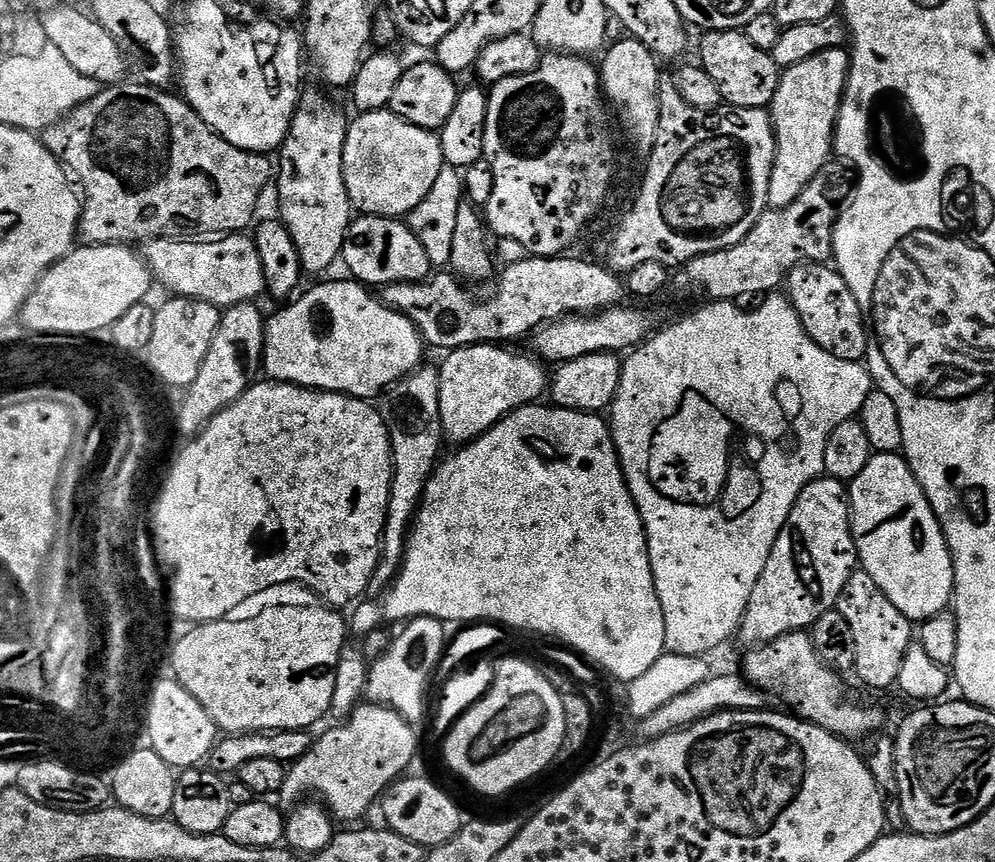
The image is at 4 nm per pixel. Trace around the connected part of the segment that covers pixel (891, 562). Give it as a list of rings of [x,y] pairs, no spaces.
[[[894,452],[873,454],[870,462],[866,462],[866,470],[850,482],[848,506],[852,510],[852,537],[859,567],[878,582],[878,590],[882,590],[882,594],[913,622],[934,618],[934,614],[945,611],[953,603],[956,591],[952,555],[942,526],[903,455]]]

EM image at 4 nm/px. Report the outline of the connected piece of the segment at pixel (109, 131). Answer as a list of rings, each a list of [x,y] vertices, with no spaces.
[[[124,82],[119,86],[106,86],[101,89],[90,102],[75,108],[68,116],[63,116],[54,126],[45,128],[42,139],[45,147],[53,152],[61,164],[67,166],[78,179],[84,183],[82,191],[82,211],[78,236],[85,245],[123,244],[136,246],[149,240],[194,240],[207,241],[209,238],[219,238],[229,234],[240,234],[252,220],[256,212],[256,203],[264,192],[264,187],[271,185],[274,180],[274,164],[267,155],[258,152],[243,152],[226,142],[179,95],[171,96],[171,91],[163,88],[152,88],[141,82]]]

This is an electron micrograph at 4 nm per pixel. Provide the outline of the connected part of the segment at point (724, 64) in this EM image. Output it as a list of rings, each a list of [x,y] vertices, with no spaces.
[[[735,28],[722,30],[721,32],[708,30],[701,36],[704,37],[700,40],[698,63],[701,68],[706,70],[706,74],[710,74],[711,80],[714,81],[714,86],[718,86],[721,101],[733,108],[768,108],[771,105],[774,94],[778,94],[778,86],[782,75],[782,70],[774,62],[772,53],[766,50],[758,50],[758,46],[754,46],[754,42],[750,42],[750,38],[746,38],[743,30]]]

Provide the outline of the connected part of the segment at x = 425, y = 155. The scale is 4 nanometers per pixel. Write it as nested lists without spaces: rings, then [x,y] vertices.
[[[391,110],[361,112],[348,125],[342,154],[344,181],[353,209],[365,216],[407,217],[430,194],[444,169],[444,155],[436,132],[414,126]]]

